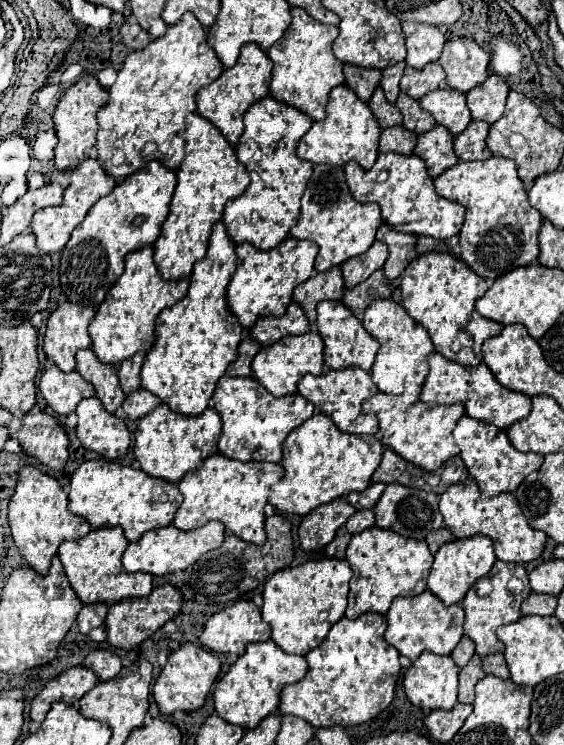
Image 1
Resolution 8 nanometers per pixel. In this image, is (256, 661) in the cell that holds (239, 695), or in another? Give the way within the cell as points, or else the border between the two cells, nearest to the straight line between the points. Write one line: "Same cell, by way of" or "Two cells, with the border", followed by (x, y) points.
Same cell, by way of (244, 695), (244, 682), (243, 660)

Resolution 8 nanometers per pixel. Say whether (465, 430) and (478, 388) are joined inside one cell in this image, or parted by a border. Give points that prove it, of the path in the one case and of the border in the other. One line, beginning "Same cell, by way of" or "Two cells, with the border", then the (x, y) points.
Two cells, with the border (465, 414), (469, 415), (470, 417), (474, 417), (474, 419), (483, 421), (485, 424), (495, 425), (498, 429), (506, 430)

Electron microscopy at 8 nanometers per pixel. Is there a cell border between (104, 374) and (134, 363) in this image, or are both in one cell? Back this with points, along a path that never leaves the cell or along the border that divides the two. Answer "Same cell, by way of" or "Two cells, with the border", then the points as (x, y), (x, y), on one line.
Two cells, with the border (117, 366), (119, 384), (122, 388), (122, 391), (124, 391), (124, 393), (126, 394)

